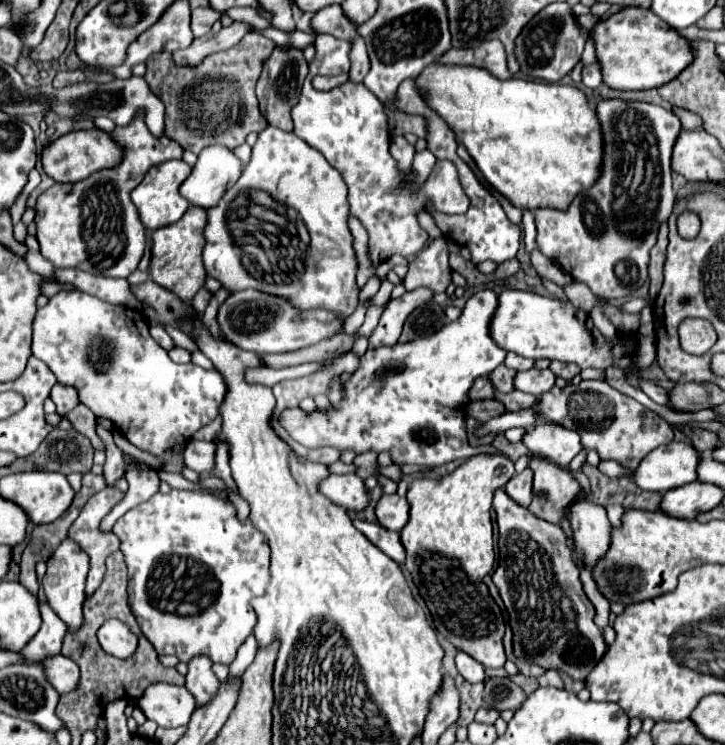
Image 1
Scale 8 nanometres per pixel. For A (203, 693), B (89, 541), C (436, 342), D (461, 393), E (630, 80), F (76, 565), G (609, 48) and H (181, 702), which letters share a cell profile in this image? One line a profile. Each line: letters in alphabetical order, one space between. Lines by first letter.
A
B
C D
E G
F
H

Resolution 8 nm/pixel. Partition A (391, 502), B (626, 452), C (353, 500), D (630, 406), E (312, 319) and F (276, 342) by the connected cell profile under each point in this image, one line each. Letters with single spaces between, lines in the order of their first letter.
A
B D
C
E F

